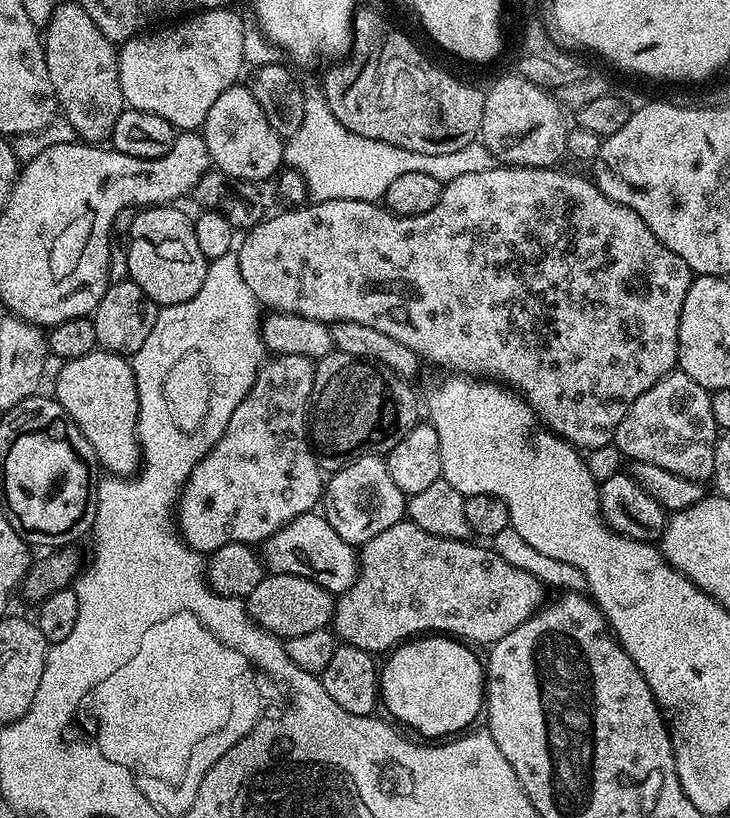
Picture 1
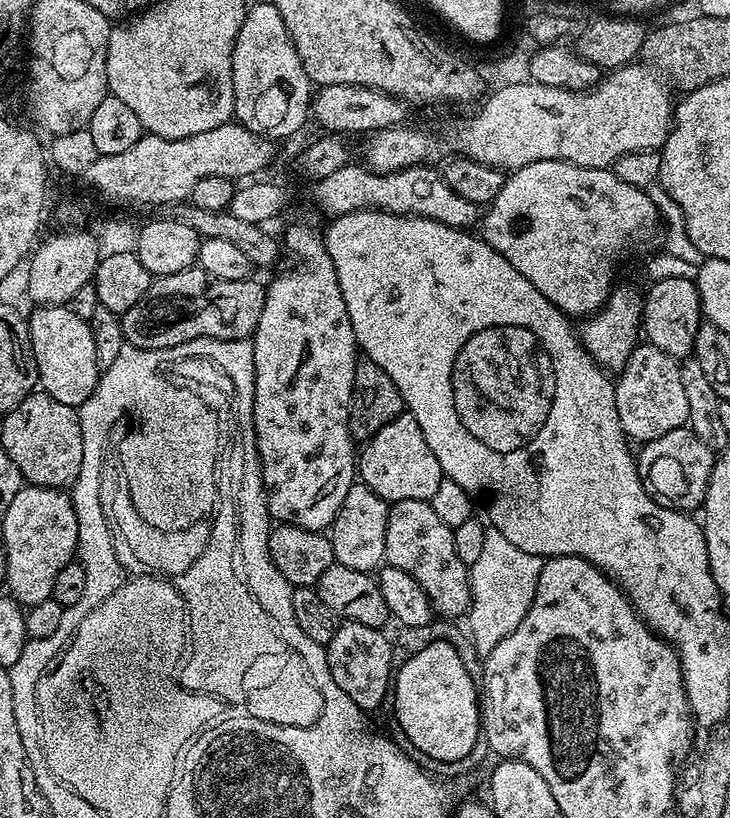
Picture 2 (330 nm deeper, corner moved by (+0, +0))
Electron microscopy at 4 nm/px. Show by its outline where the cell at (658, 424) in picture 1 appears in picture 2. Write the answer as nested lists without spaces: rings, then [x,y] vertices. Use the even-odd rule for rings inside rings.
[[[641,342],[630,354],[630,358],[615,377],[616,405],[618,418],[622,422],[622,430],[629,441],[647,442],[654,438],[662,438],[662,434],[670,434],[670,430],[678,430],[688,424],[690,409],[686,403],[686,393],[682,386],[682,374],[677,357],[658,350],[658,346]]]

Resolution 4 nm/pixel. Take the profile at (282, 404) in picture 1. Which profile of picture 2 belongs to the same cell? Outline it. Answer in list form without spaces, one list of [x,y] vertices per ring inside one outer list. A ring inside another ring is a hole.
[[[292,224],[282,235],[282,244],[296,259],[293,268],[267,285],[262,318],[250,339],[254,346],[254,434],[264,471],[265,485],[270,489],[268,515],[281,524],[302,526],[324,532],[331,529],[342,506],[342,498],[358,476],[358,452],[348,431],[348,407],[352,397],[354,370],[358,359],[356,335],[336,281],[334,262],[324,245],[324,237],[308,224]]]

